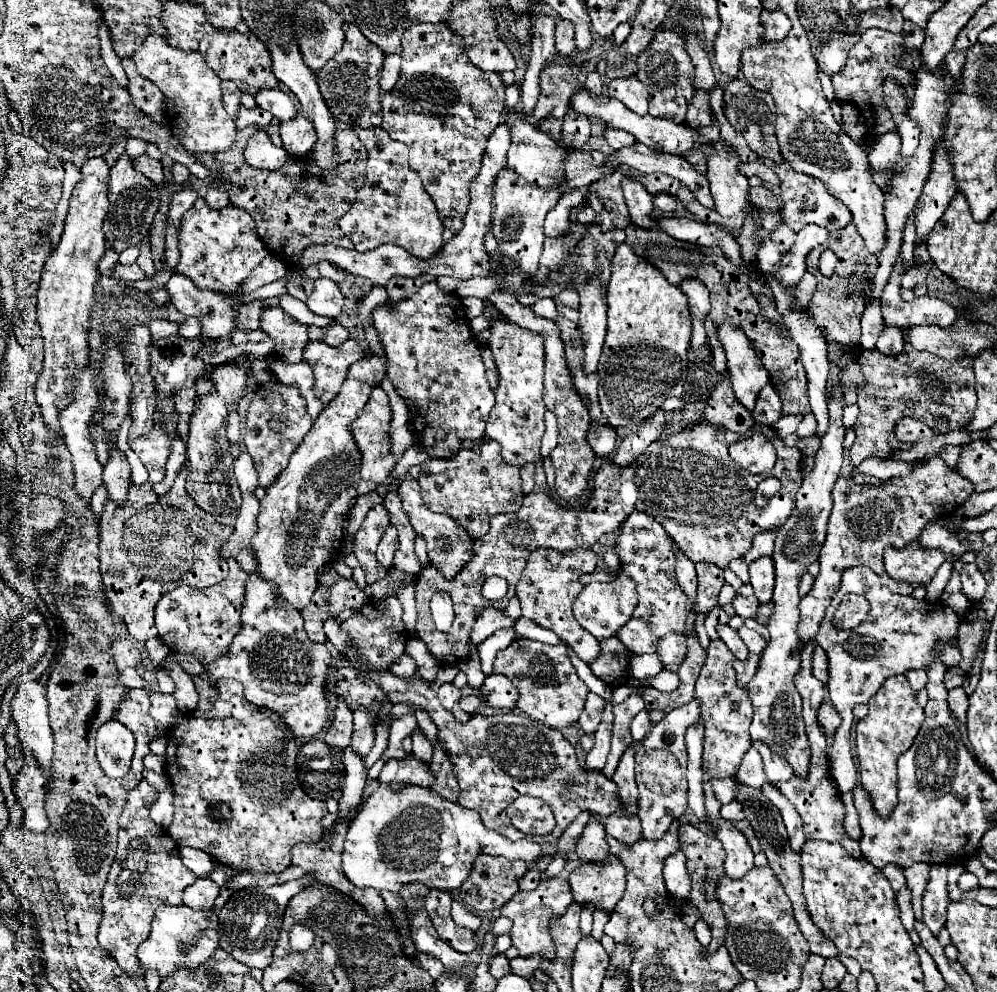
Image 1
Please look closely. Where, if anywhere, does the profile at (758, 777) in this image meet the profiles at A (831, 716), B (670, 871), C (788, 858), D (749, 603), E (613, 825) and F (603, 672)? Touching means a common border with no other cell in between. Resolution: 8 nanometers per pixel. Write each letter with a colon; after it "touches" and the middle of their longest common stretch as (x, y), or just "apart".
A: apart
B: apart
C: touches (747, 785)
D: apart
E: apart
F: apart

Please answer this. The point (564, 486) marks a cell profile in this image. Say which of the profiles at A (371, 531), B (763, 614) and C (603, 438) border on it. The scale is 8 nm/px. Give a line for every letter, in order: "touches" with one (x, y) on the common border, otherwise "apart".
A: apart
B: apart
C: touches (588, 442)

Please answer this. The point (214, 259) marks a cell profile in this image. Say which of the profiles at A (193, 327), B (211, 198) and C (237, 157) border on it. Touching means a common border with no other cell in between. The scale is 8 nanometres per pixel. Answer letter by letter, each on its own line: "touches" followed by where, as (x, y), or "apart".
A: apart
B: touches (213, 207)
C: touches (255, 225)

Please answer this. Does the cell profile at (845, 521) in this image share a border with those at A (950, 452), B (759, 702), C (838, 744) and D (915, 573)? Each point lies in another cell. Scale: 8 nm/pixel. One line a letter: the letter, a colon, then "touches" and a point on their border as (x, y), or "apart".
A: touches (945, 463)
B: touches (828, 518)
C: touches (839, 587)
D: touches (884, 566)

